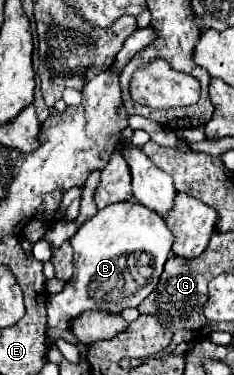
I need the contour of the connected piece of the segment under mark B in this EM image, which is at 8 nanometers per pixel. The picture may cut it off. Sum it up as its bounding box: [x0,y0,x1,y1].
[46,200,174,348]

